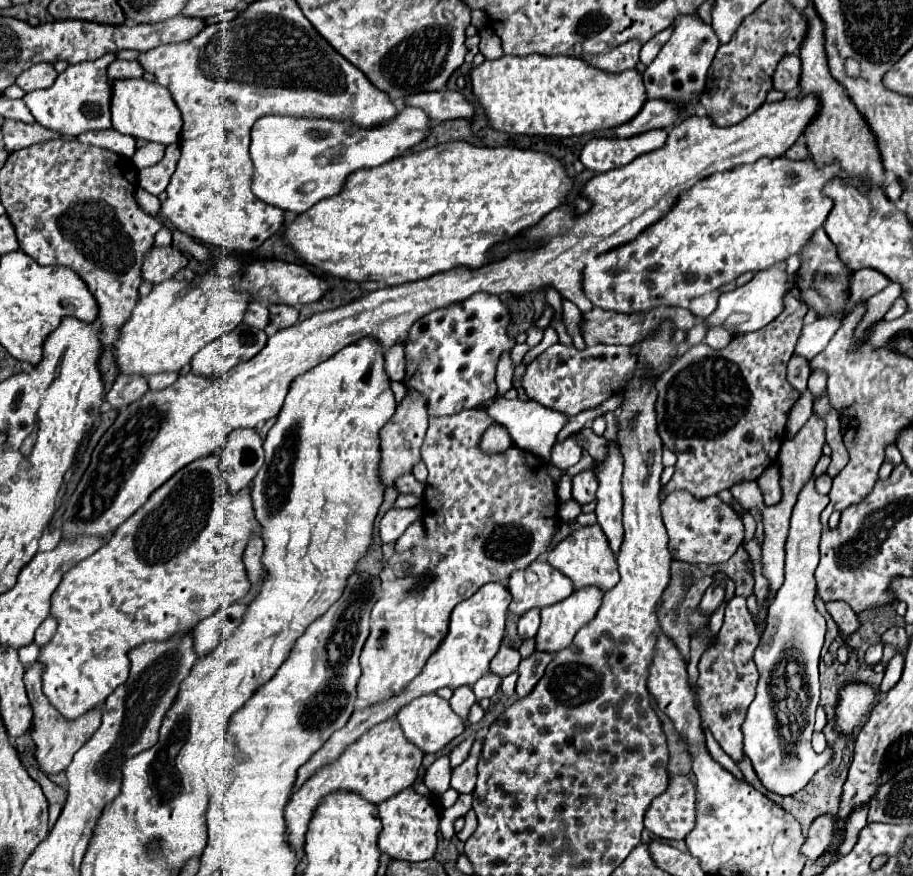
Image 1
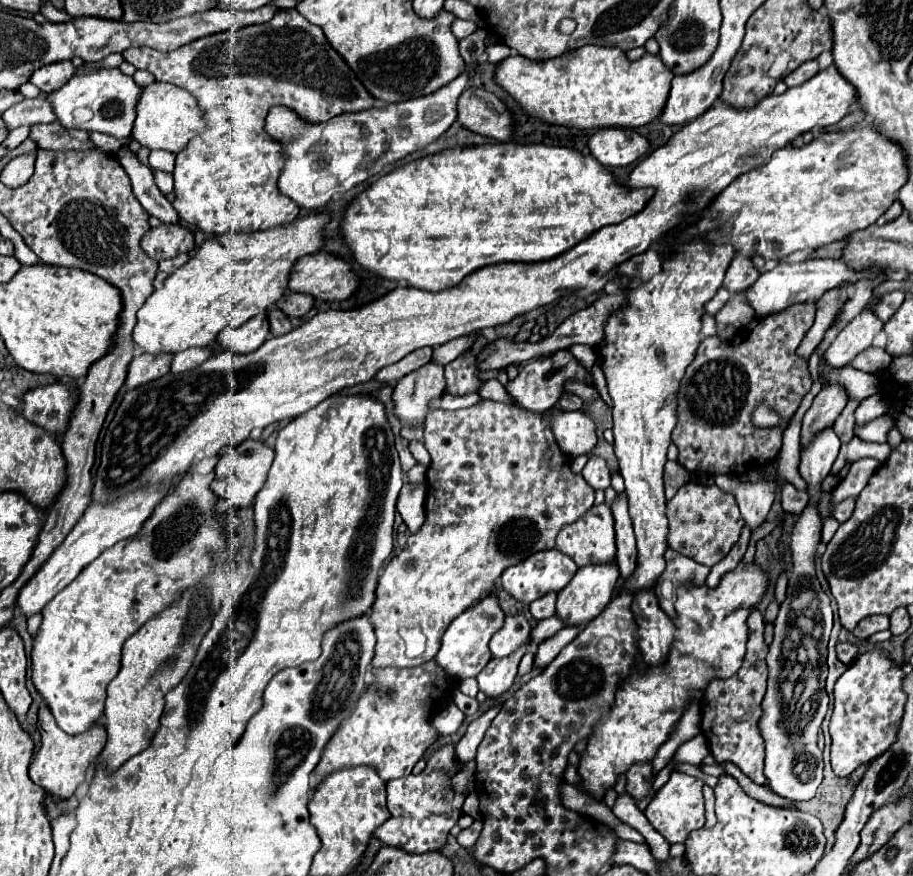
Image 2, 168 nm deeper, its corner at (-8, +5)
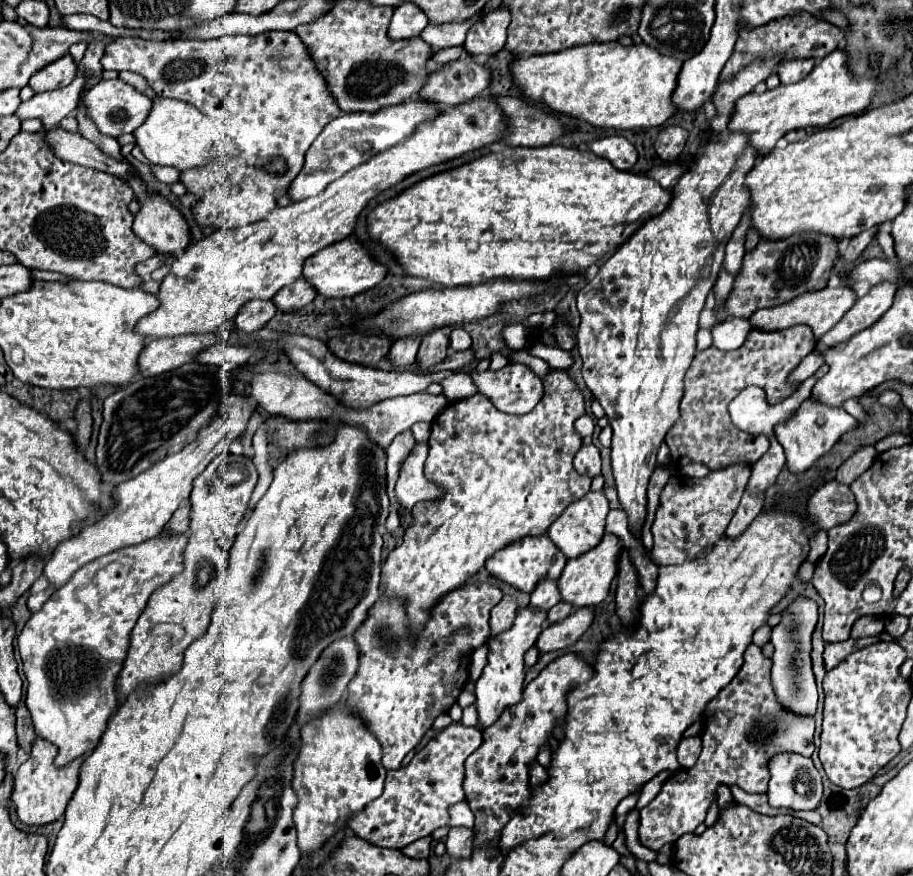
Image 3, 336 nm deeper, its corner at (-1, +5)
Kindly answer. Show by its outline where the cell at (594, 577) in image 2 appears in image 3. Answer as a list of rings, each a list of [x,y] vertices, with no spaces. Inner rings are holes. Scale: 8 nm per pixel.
[[[606,531],[602,541],[590,549],[588,553],[576,557],[576,559],[568,559],[560,579],[558,579],[558,587],[562,593],[562,599],[572,603],[574,607],[594,607],[598,603],[602,603],[608,597],[610,591],[610,583],[618,573],[618,559],[620,553],[624,551],[624,543],[620,537],[616,537],[614,533]]]

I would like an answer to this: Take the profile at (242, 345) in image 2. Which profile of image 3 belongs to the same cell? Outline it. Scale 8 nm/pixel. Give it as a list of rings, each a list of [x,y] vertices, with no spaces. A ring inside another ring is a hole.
[[[252,299],[240,307],[236,315],[236,327],[244,333],[256,333],[276,315],[276,311],[278,309],[270,299],[268,301]]]

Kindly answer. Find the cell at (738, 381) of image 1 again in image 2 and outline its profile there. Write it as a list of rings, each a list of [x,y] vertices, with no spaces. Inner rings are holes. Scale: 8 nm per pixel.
[[[799,303],[791,305],[775,315],[753,319],[751,325],[739,329],[733,339],[721,341],[715,337],[705,337],[697,349],[697,355],[693,363],[687,367],[685,377],[681,381],[679,393],[677,393],[677,425],[673,429],[673,443],[679,449],[679,463],[695,473],[711,473],[711,475],[733,475],[739,477],[745,471],[759,471],[775,461],[779,449],[781,449],[781,437],[785,431],[785,425],[797,411],[801,399],[809,393],[813,381],[807,369],[807,361],[799,359],[795,355],[795,349],[799,347],[803,335],[809,331],[815,319],[815,303]],[[757,405],[769,405],[775,409],[777,415],[781,415],[781,423],[771,429],[757,429],[751,421],[753,411]]]

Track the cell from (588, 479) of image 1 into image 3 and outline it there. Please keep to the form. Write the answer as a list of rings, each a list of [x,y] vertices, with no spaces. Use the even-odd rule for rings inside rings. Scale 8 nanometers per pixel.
[[[582,445],[574,457],[574,469],[582,475],[600,475],[600,453],[596,445]]]

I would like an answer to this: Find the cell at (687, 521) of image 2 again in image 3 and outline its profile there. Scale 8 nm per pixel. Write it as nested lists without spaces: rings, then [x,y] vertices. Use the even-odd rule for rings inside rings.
[[[744,463],[710,471],[702,479],[674,475],[664,485],[660,493],[660,505],[654,515],[652,523],[654,547],[650,553],[652,561],[656,565],[678,565],[712,547],[714,541],[722,537],[734,511],[738,509],[748,479],[750,479],[750,467]]]

